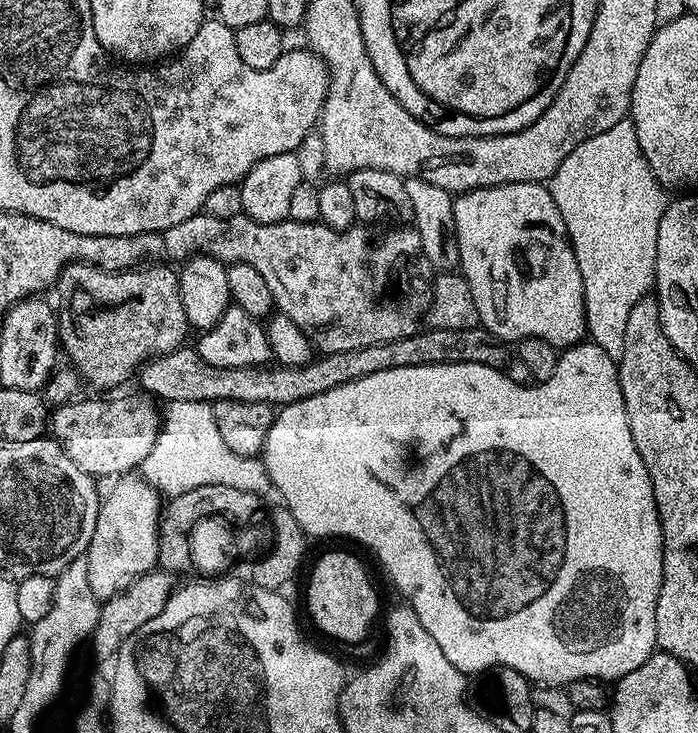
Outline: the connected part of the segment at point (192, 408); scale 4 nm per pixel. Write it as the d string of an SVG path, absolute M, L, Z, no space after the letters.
M171 402L168 409L162 412L162 427L158 438L154 442L154 450L146 454L142 465L142 475L157 492L171 498L182 494L186 490L194 490L194 486L234 486L234 490L253 492L255 496L267 497L267 492L273 491L272 479L266 466L257 457L234 454L226 442L222 442L222 434L218 434L218 422L212 413L212 405L202 402Z

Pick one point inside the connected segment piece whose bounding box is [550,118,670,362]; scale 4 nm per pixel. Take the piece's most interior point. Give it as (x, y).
(610, 202)

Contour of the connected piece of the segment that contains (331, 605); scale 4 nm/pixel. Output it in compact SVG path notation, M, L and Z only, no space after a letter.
M348 552L322 553L308 576L308 612L326 635L344 644L366 639L380 612L380 600L363 562Z

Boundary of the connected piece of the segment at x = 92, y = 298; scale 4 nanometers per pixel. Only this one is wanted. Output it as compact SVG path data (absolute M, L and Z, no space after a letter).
M73 262L67 264L60 272L60 279L56 281L55 291L64 292L64 297L60 300L60 308L58 304L58 344L68 355L67 363L75 369L79 379L86 385L93 384L96 388L116 388L119 384L124 384L128 379L133 379L134 373L139 369L141 364L152 356L161 356L167 352L172 352L175 348L181 347L185 343L184 335L190 332L188 319L186 318L186 310L182 310L182 298L178 294L178 272L175 267L169 266L164 262L148 262L143 266L135 268L126 268L123 270L109 270L100 267L98 264L90 264L87 262Z

